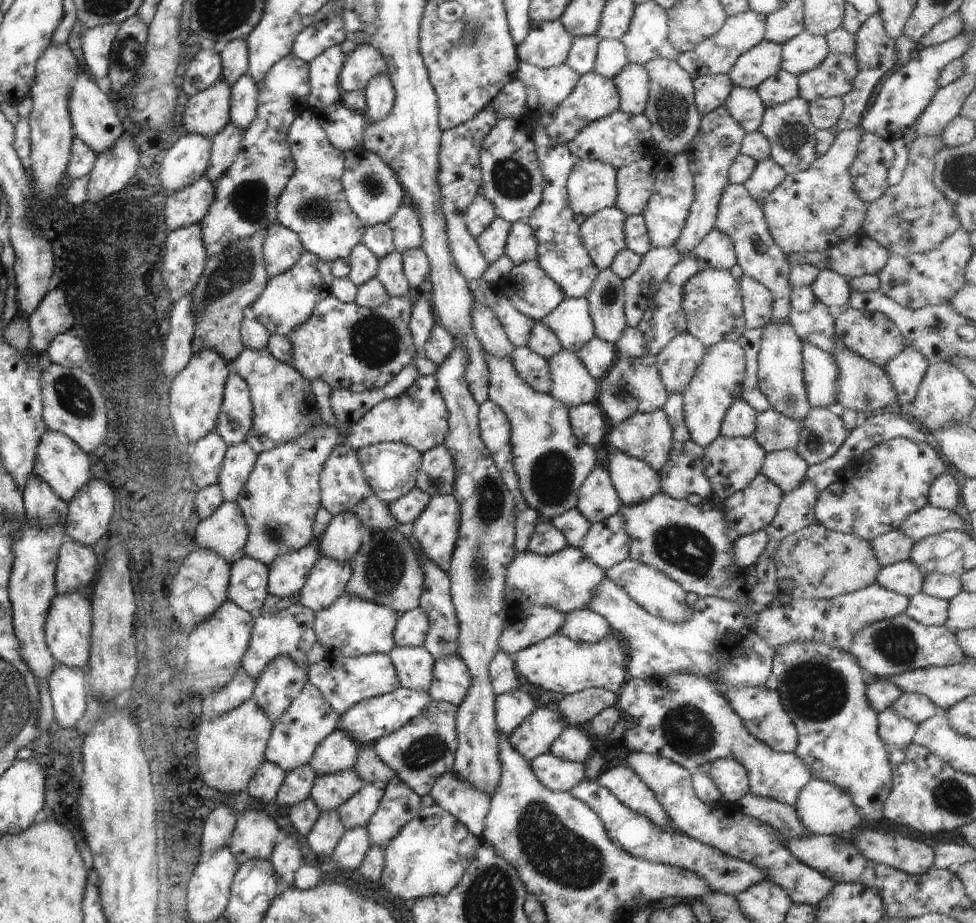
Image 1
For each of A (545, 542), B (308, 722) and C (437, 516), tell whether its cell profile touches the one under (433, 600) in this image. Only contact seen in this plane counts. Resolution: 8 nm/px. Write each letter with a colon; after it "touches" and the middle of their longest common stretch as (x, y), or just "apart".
A: apart
B: apart
C: touches (424, 554)

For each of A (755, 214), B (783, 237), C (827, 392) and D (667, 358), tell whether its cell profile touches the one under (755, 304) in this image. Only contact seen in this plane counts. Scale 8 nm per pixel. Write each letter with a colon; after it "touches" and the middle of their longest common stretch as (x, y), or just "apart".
A: touches (766, 289)
B: apart
C: apart
D: apart

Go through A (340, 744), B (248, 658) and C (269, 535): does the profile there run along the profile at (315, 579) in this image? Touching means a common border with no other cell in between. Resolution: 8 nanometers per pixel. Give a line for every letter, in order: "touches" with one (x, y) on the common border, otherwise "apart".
A: apart
B: touches (304, 606)
C: apart

